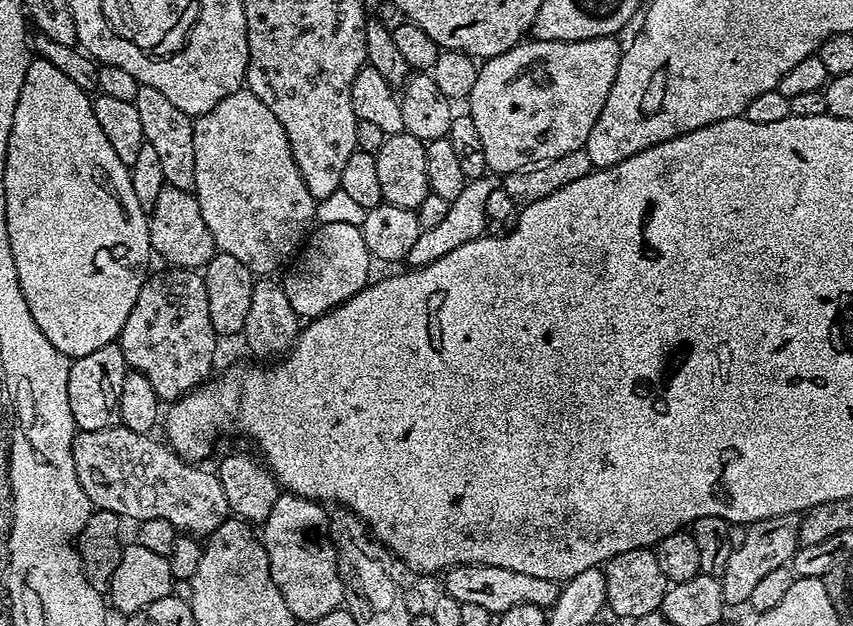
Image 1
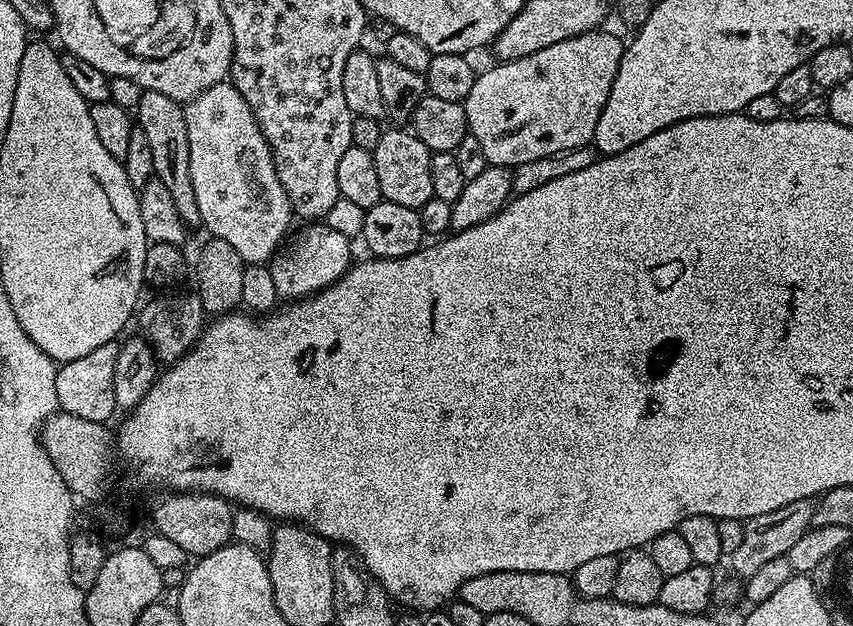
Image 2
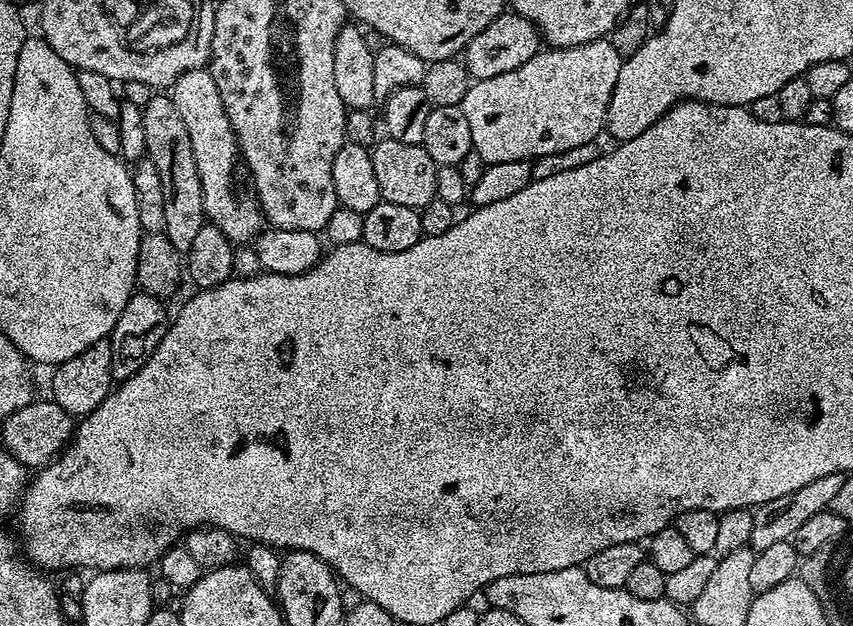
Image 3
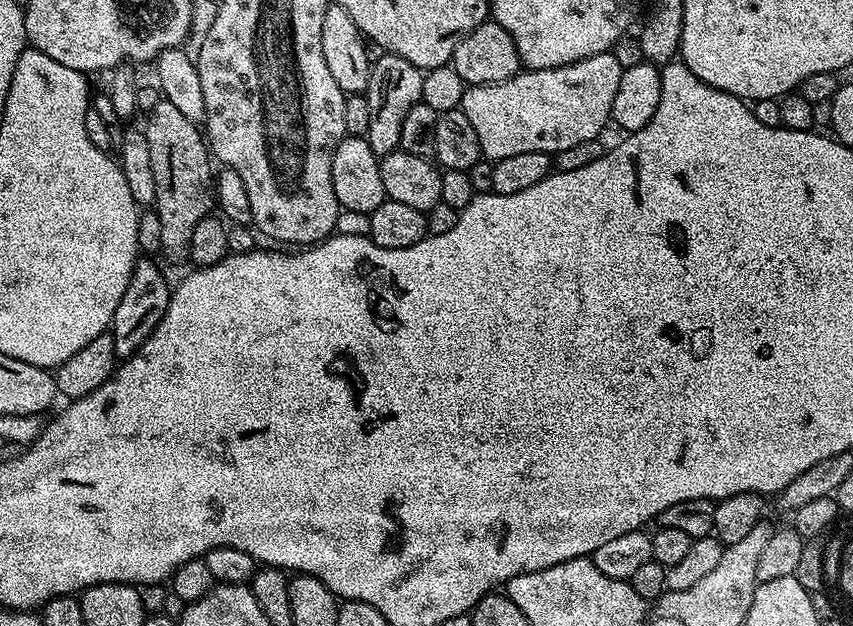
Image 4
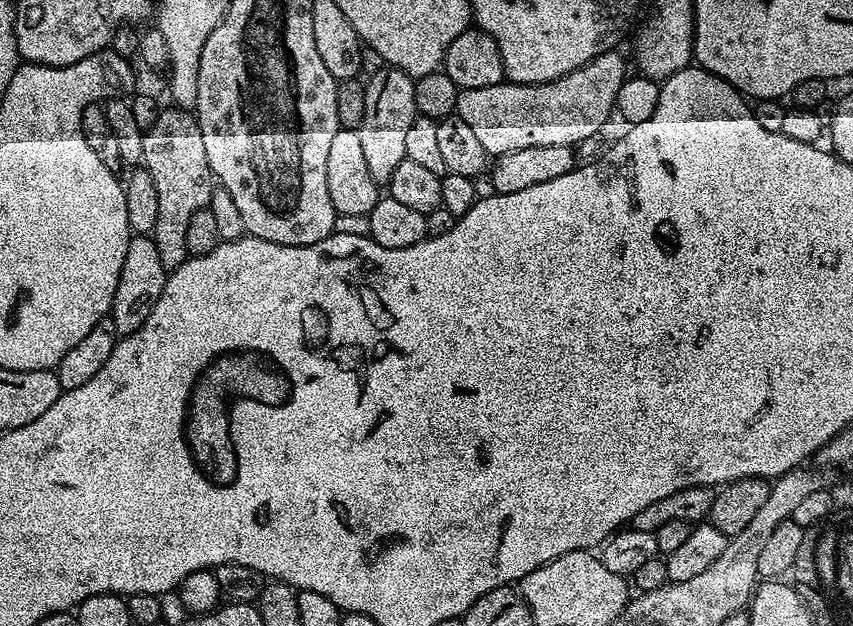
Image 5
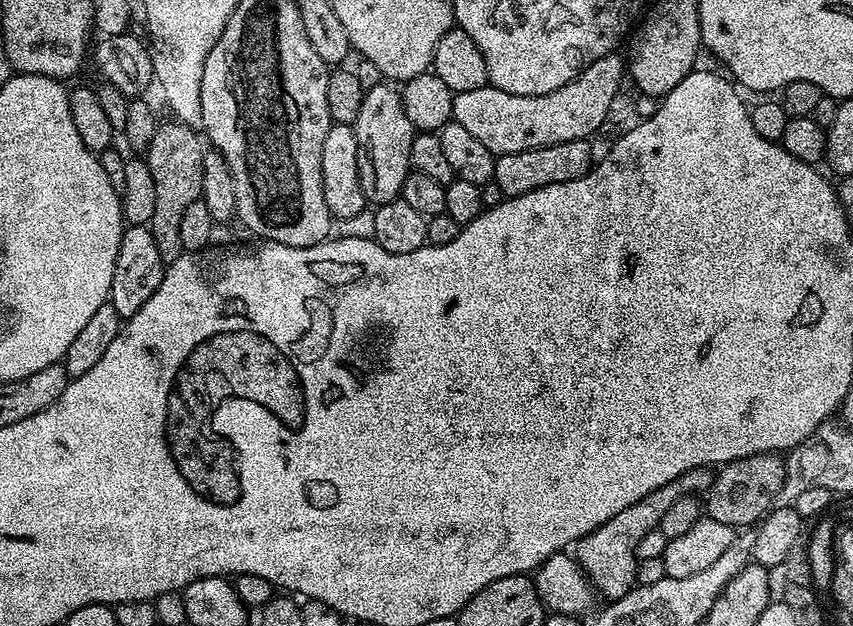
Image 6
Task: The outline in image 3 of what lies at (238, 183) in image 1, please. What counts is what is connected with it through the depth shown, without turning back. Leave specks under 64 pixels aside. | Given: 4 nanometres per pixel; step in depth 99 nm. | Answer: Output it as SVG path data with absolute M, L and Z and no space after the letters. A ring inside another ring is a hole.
M195 68L180 75L172 84L170 95L178 109L178 116L185 123L193 147L195 166L202 182L205 219L218 226L234 244L251 243L263 231L263 209L253 199L238 200L234 194L232 178L234 162L238 160L240 152L238 137L211 71L206 68Z

